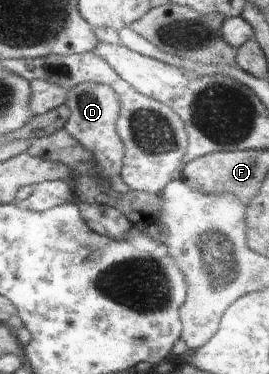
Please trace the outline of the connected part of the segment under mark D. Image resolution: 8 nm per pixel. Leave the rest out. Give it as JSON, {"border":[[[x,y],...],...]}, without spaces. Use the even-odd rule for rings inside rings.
{"border":[[[102,83],[75,85],[70,90],[65,105],[70,111],[71,118],[64,125],[64,130],[92,153],[100,168],[99,171],[109,174],[111,186],[115,184],[113,188],[117,192],[121,194],[129,192],[131,188],[125,183],[122,176],[122,161],[126,149],[123,140],[119,138],[117,128],[115,128],[115,122],[120,114],[120,103],[116,93],[108,85]]]}

